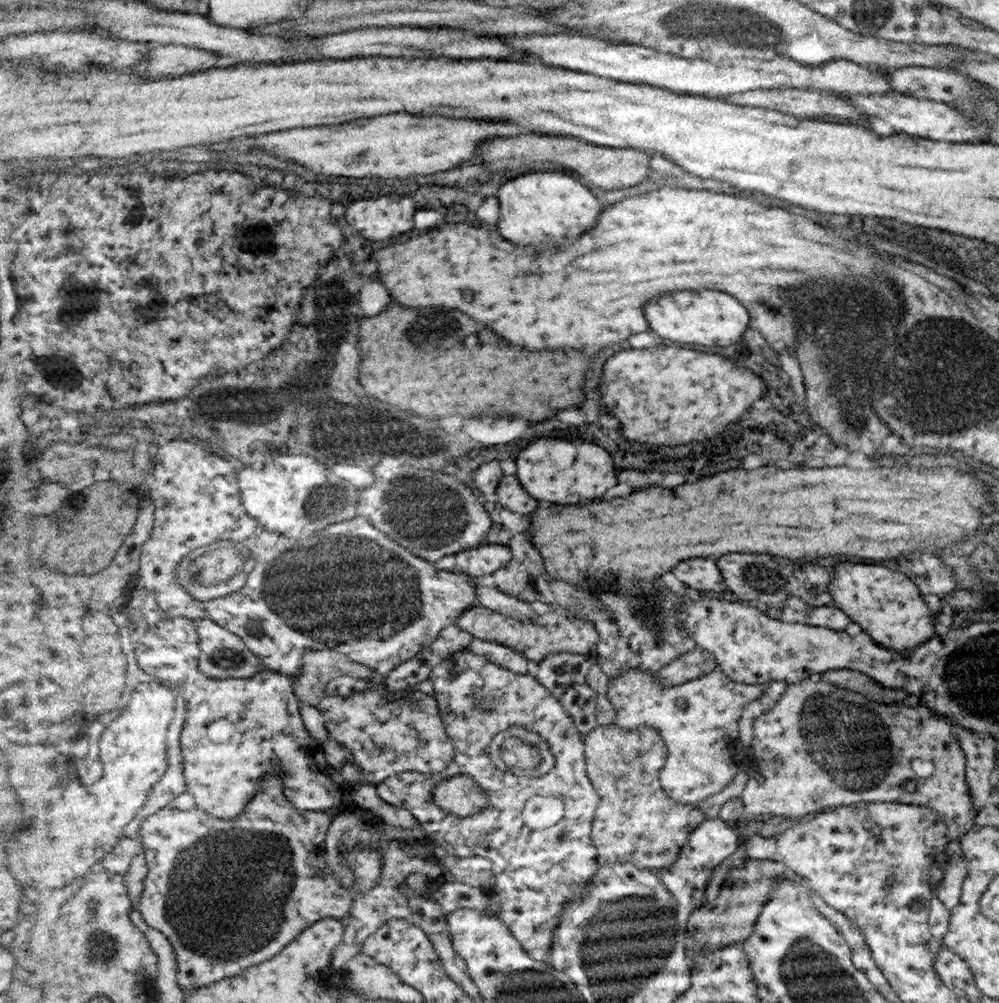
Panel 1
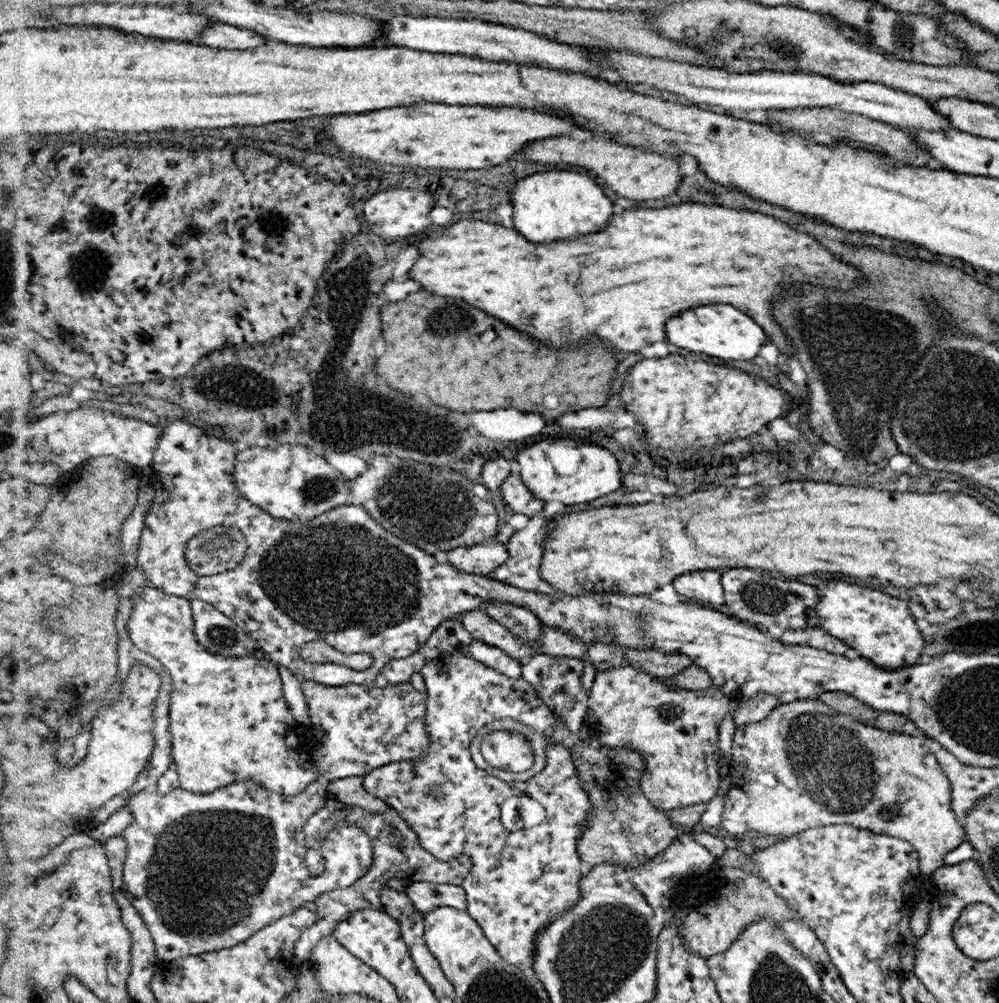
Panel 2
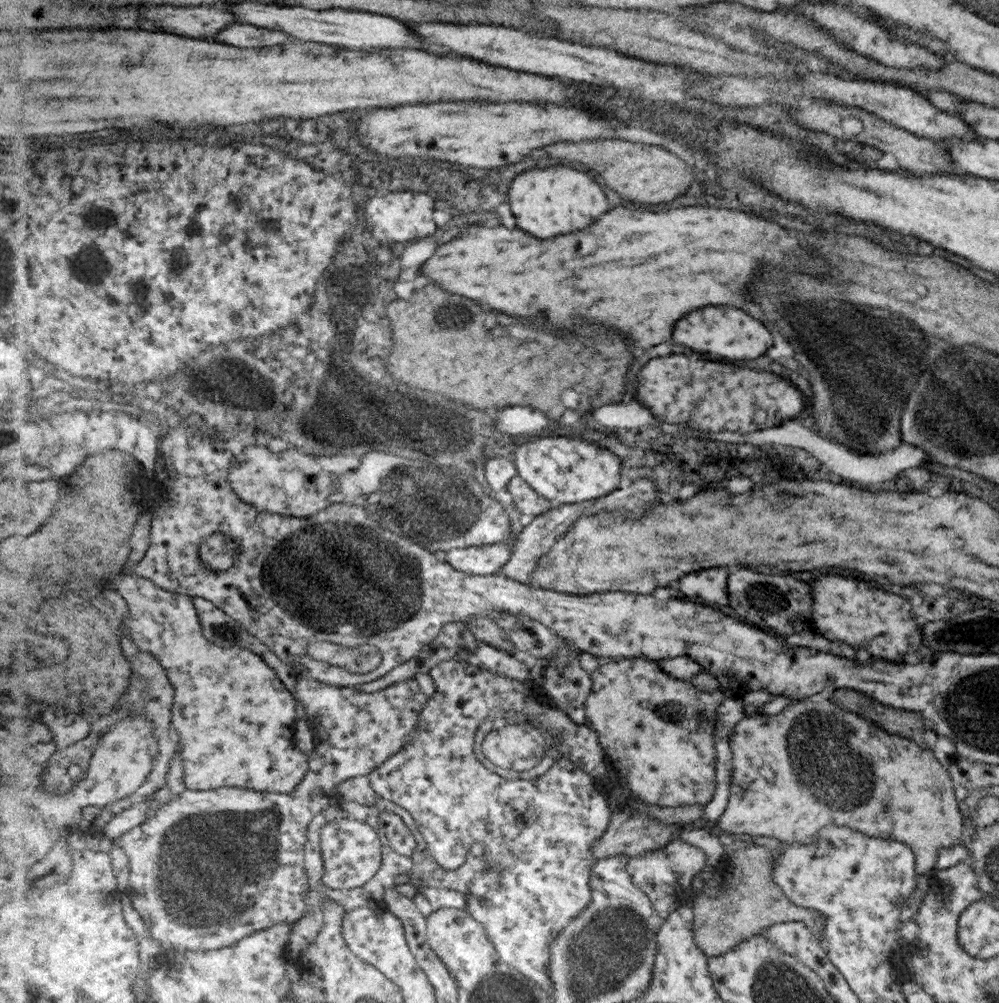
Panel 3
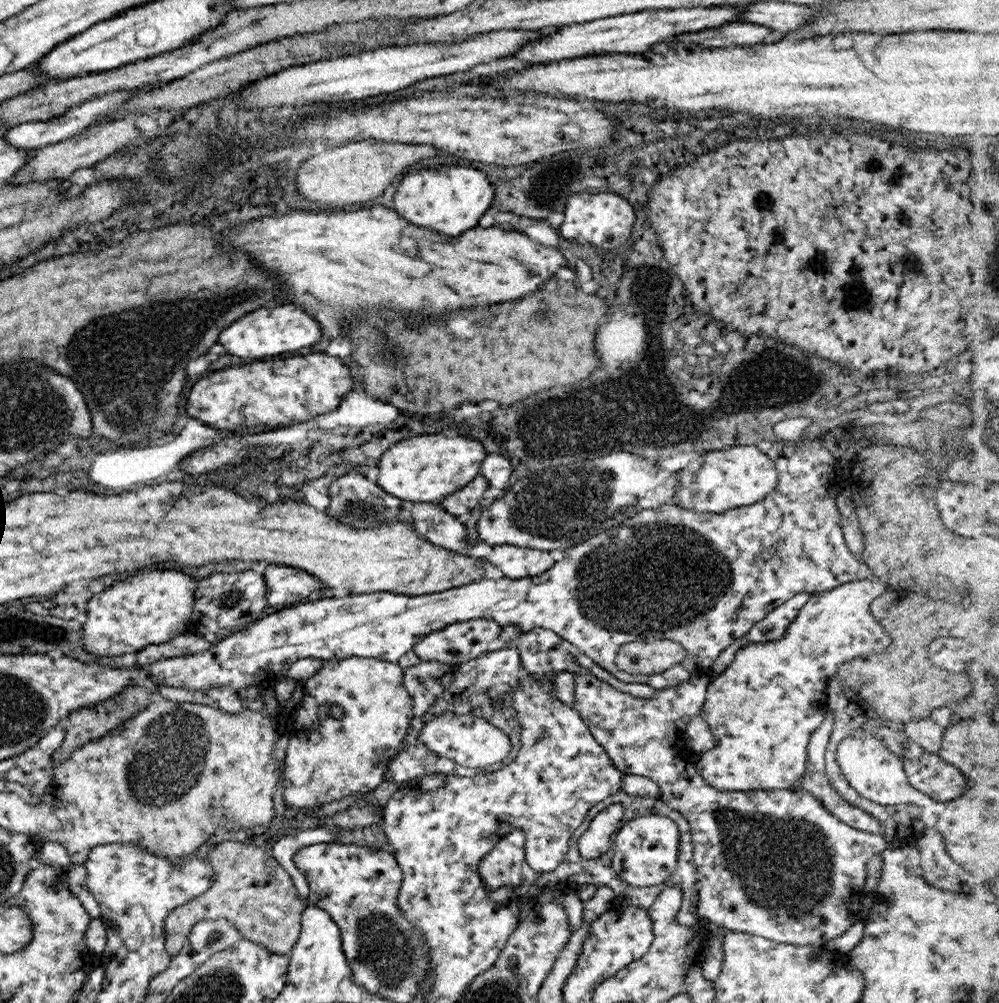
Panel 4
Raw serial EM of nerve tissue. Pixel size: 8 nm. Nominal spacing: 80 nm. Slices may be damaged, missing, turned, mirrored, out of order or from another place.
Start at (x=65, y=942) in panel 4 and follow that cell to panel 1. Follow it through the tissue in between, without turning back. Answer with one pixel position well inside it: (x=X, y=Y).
(x=998, y=956)

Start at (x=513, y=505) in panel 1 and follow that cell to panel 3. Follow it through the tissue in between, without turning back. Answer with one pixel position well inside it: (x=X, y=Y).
(x=524, y=500)

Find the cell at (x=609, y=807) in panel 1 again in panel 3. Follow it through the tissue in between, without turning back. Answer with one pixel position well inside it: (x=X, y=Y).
(x=629, y=833)

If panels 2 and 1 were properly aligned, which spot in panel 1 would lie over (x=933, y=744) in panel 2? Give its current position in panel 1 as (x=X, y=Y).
(x=948, y=714)

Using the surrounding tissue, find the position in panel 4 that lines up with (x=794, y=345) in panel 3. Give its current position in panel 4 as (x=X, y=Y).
(x=204, y=345)

